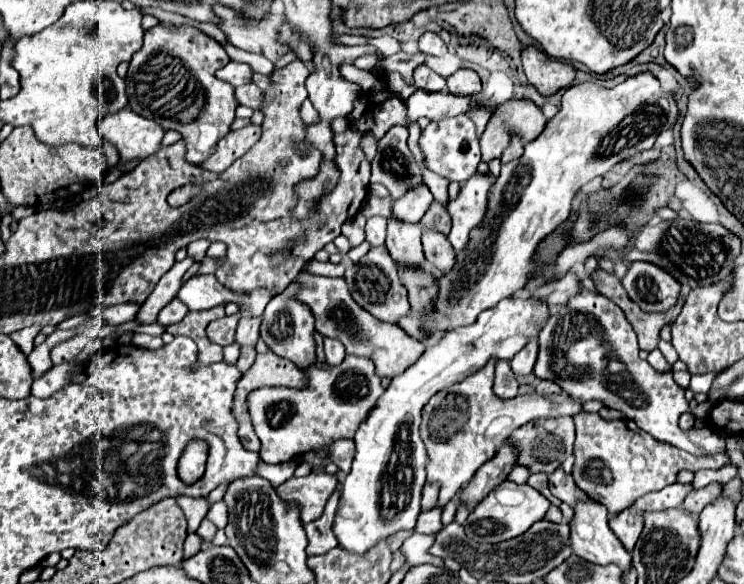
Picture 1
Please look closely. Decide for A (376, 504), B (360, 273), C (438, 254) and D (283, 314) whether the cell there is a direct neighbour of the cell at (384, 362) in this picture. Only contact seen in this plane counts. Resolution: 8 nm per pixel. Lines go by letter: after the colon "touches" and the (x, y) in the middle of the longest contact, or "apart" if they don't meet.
A: touches (411, 364)
B: touches (364, 308)
C: apart
D: touches (304, 304)

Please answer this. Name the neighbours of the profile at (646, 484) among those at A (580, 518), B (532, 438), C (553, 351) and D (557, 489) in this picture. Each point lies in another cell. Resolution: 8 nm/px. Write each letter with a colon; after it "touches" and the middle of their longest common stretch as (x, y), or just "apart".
A: touches (600, 504)
B: touches (575, 435)
C: touches (669, 444)
D: touches (578, 486)

